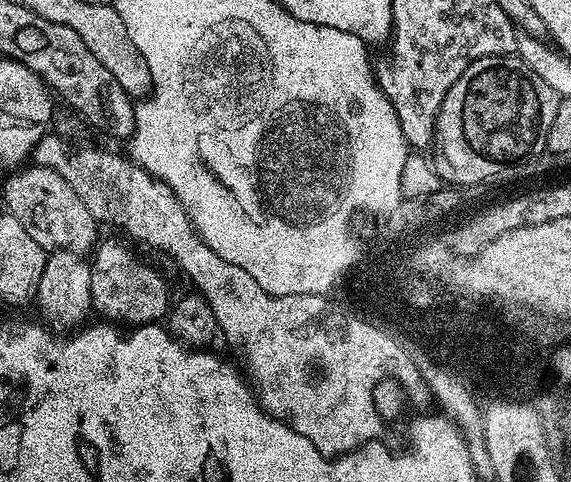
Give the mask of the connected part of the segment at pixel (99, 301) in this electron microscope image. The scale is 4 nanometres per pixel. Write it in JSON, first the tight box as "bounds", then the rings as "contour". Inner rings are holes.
{"bounds":[89,239,171,326],"contour":[[[103,239],[94,248],[89,262],[91,305],[100,318],[113,323],[125,321],[130,326],[146,326],[162,320],[168,314],[171,298],[162,273],[150,267],[145,260],[138,259],[121,240]]]}

